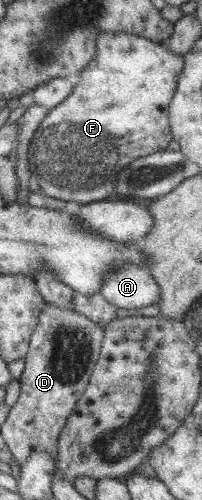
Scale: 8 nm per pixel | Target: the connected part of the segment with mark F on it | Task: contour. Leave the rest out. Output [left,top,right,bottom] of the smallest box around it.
[30,31,182,216]

